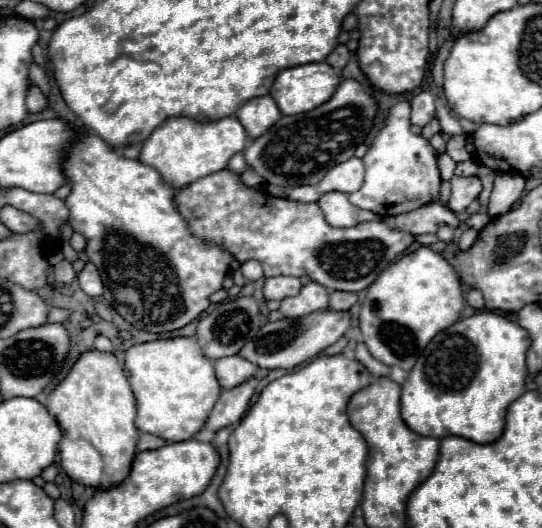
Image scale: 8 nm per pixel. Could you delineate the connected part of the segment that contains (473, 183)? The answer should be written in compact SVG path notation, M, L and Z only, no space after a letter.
M453 176L451 178L451 196L449 196L449 208L453 212L463 212L471 200L475 200L481 192L481 180L477 176L469 176L469 178L459 178Z

